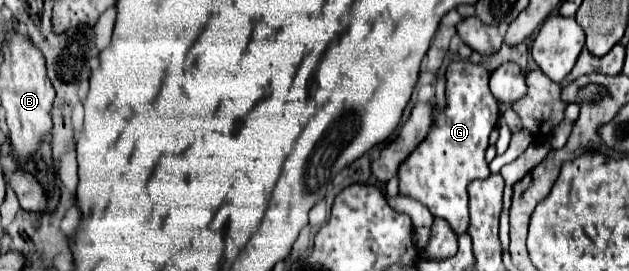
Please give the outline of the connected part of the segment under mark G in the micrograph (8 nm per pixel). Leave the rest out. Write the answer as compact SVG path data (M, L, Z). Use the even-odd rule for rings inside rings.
M454 61L448 65L446 107L436 115L436 97L430 99L434 115L432 129L398 171L398 193L426 205L434 217L448 221L456 235L462 235L468 229L468 183L490 175L484 151L488 147L488 137L498 123L500 111L488 89L488 77L490 73L484 65L470 61Z

